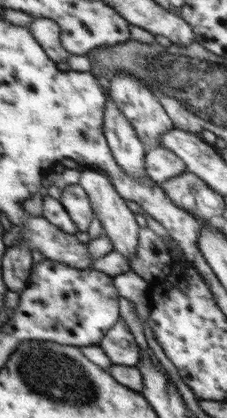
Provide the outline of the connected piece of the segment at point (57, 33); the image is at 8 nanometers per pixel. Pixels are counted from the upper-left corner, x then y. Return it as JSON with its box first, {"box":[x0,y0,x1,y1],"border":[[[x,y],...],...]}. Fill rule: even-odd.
{"box":[27,17,71,63],"border":[[[38,17],[27,27],[54,63],[66,63],[71,55],[62,47],[61,29],[50,18]]]}

